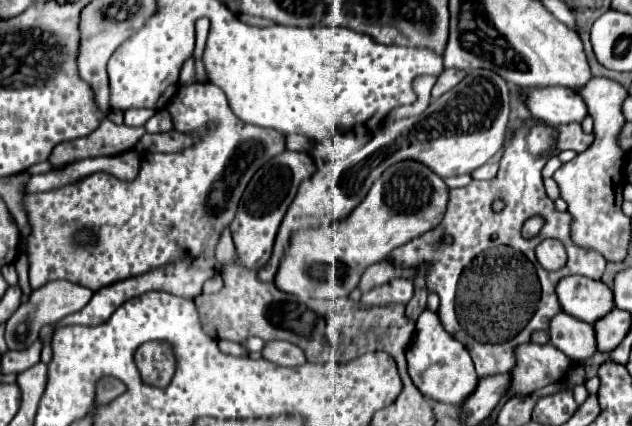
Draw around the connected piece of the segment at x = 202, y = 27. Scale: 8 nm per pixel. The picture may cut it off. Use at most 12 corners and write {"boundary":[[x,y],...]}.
{"boundary":[[208,18],[196,20],[196,50],[204,52],[208,36]]}

